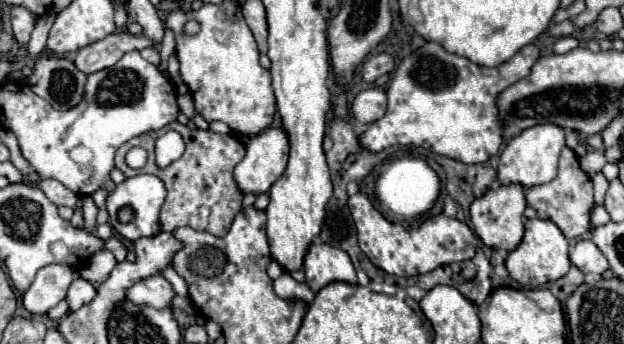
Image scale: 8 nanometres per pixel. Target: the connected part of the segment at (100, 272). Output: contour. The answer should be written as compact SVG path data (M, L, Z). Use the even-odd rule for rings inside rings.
M99 250L89 258L89 264L81 270L81 276L89 282L105 282L109 272L113 270L113 266L115 266L113 254L107 250ZM103 254L107 254L109 258L103 258Z

